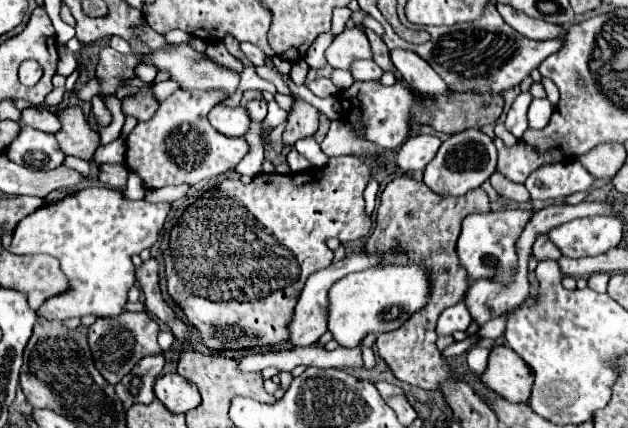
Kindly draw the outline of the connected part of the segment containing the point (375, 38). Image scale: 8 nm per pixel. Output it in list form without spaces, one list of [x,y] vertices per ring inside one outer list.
[[[365,29],[365,35],[369,37],[369,43],[371,43],[371,49],[373,49],[373,61],[383,69],[383,71],[391,71],[393,69],[393,63],[389,59],[389,49],[387,45],[381,41],[381,37],[369,29]]]

